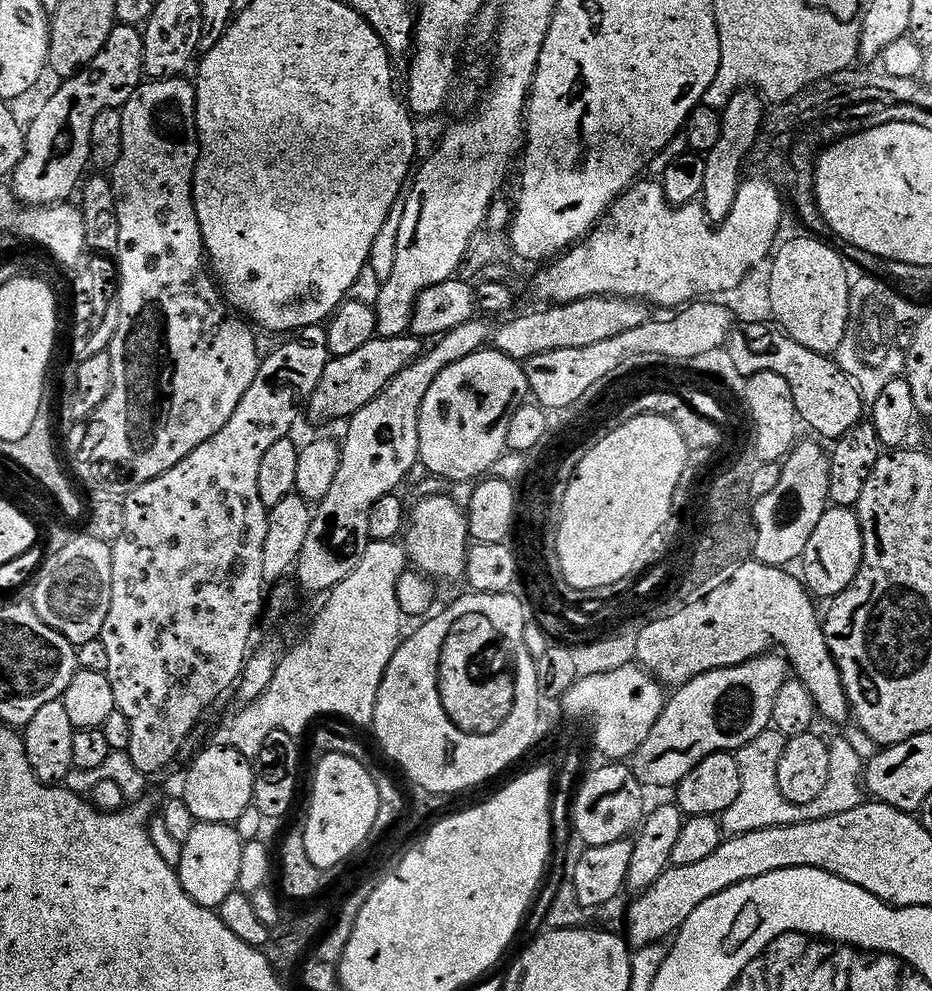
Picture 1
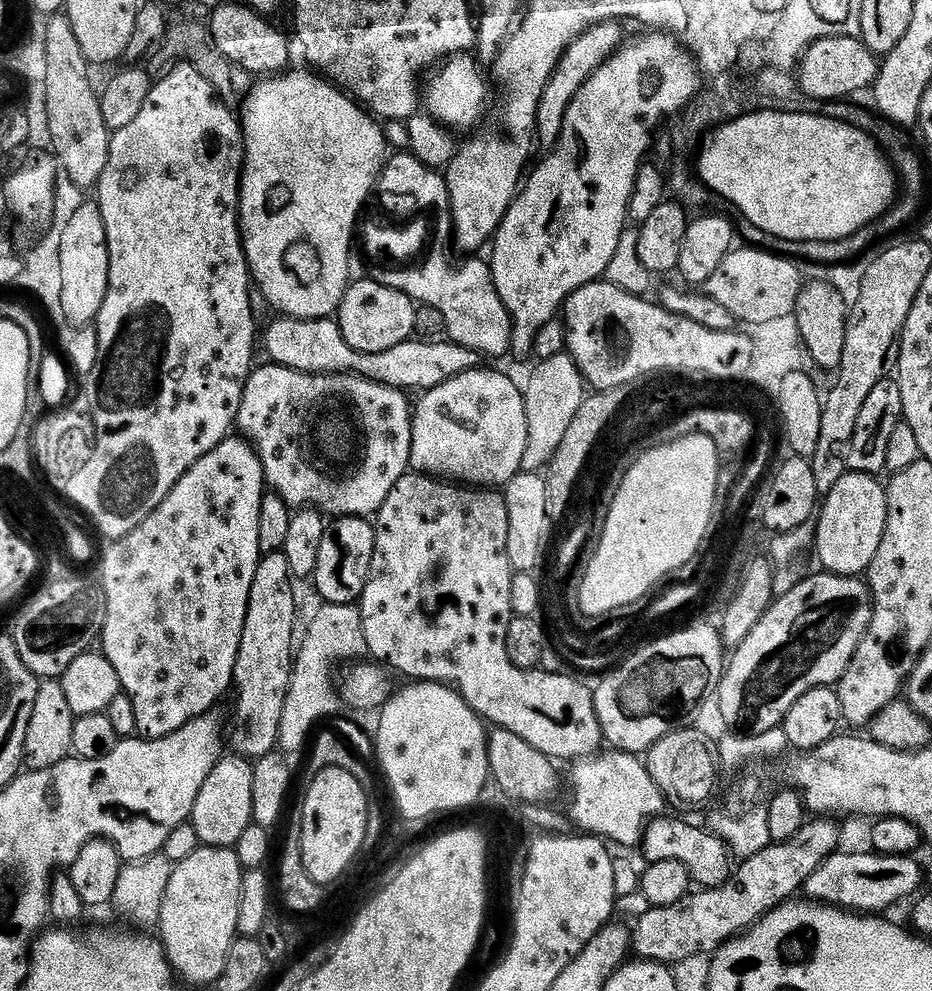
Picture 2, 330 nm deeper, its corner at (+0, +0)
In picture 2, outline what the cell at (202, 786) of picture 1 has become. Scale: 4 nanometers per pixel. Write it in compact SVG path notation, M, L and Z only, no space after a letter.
M225 754L221 756L218 766L210 770L210 778L202 782L202 790L198 790L198 802L194 802L194 810L190 817L190 823L197 831L201 845L210 848L232 848L242 837L242 832L254 822L252 766L251 759L239 754Z

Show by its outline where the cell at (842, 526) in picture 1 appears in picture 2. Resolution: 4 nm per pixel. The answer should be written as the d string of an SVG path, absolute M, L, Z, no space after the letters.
M849 471L841 478L828 496L823 497L822 507L818 512L815 555L820 555L820 564L825 573L838 576L859 577L867 573L874 562L874 554L878 554L878 546L882 546L882 538L886 530L888 517L888 493L883 483L879 484L876 476L867 476L864 472Z

